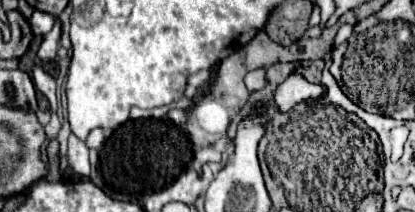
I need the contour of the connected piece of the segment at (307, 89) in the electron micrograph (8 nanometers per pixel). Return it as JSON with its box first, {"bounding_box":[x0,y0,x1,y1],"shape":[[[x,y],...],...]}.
{"bounding_box":[274,74,324,114],"shape":[[[290,74],[274,90],[274,102],[282,114],[288,112],[296,104],[312,102],[312,100],[318,100],[322,96],[324,96],[324,86],[308,82],[302,74]]]}

